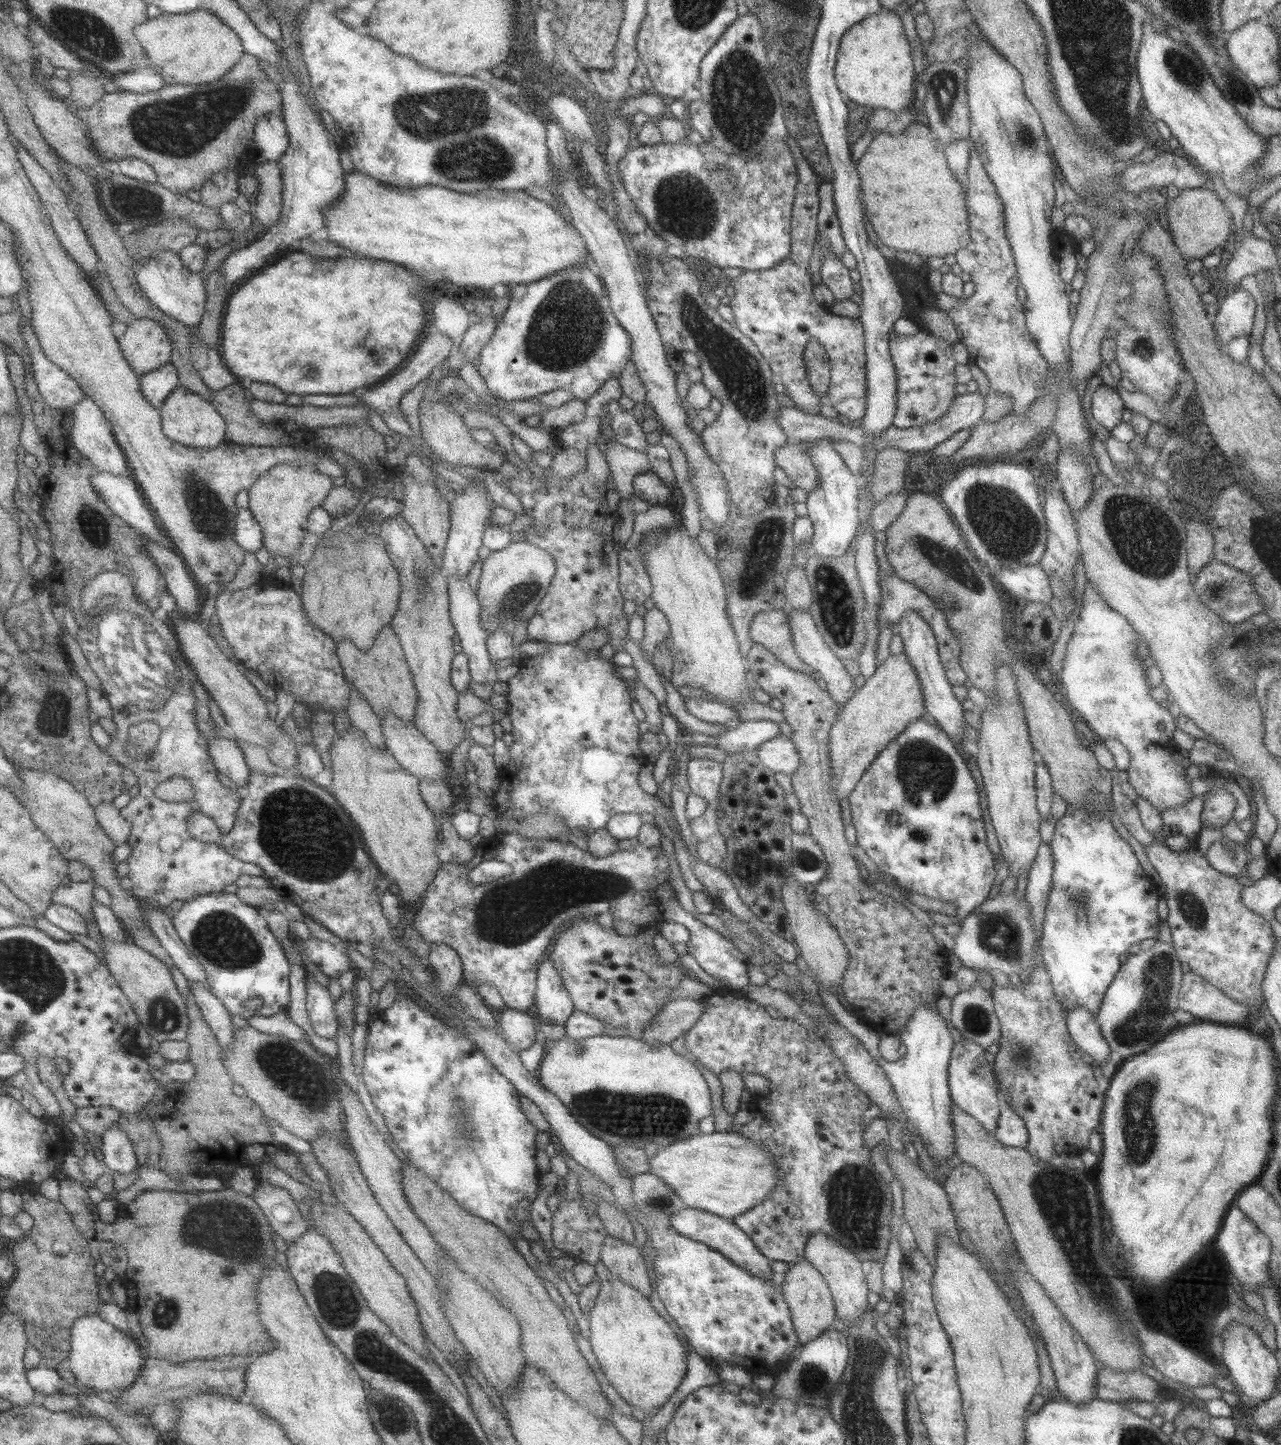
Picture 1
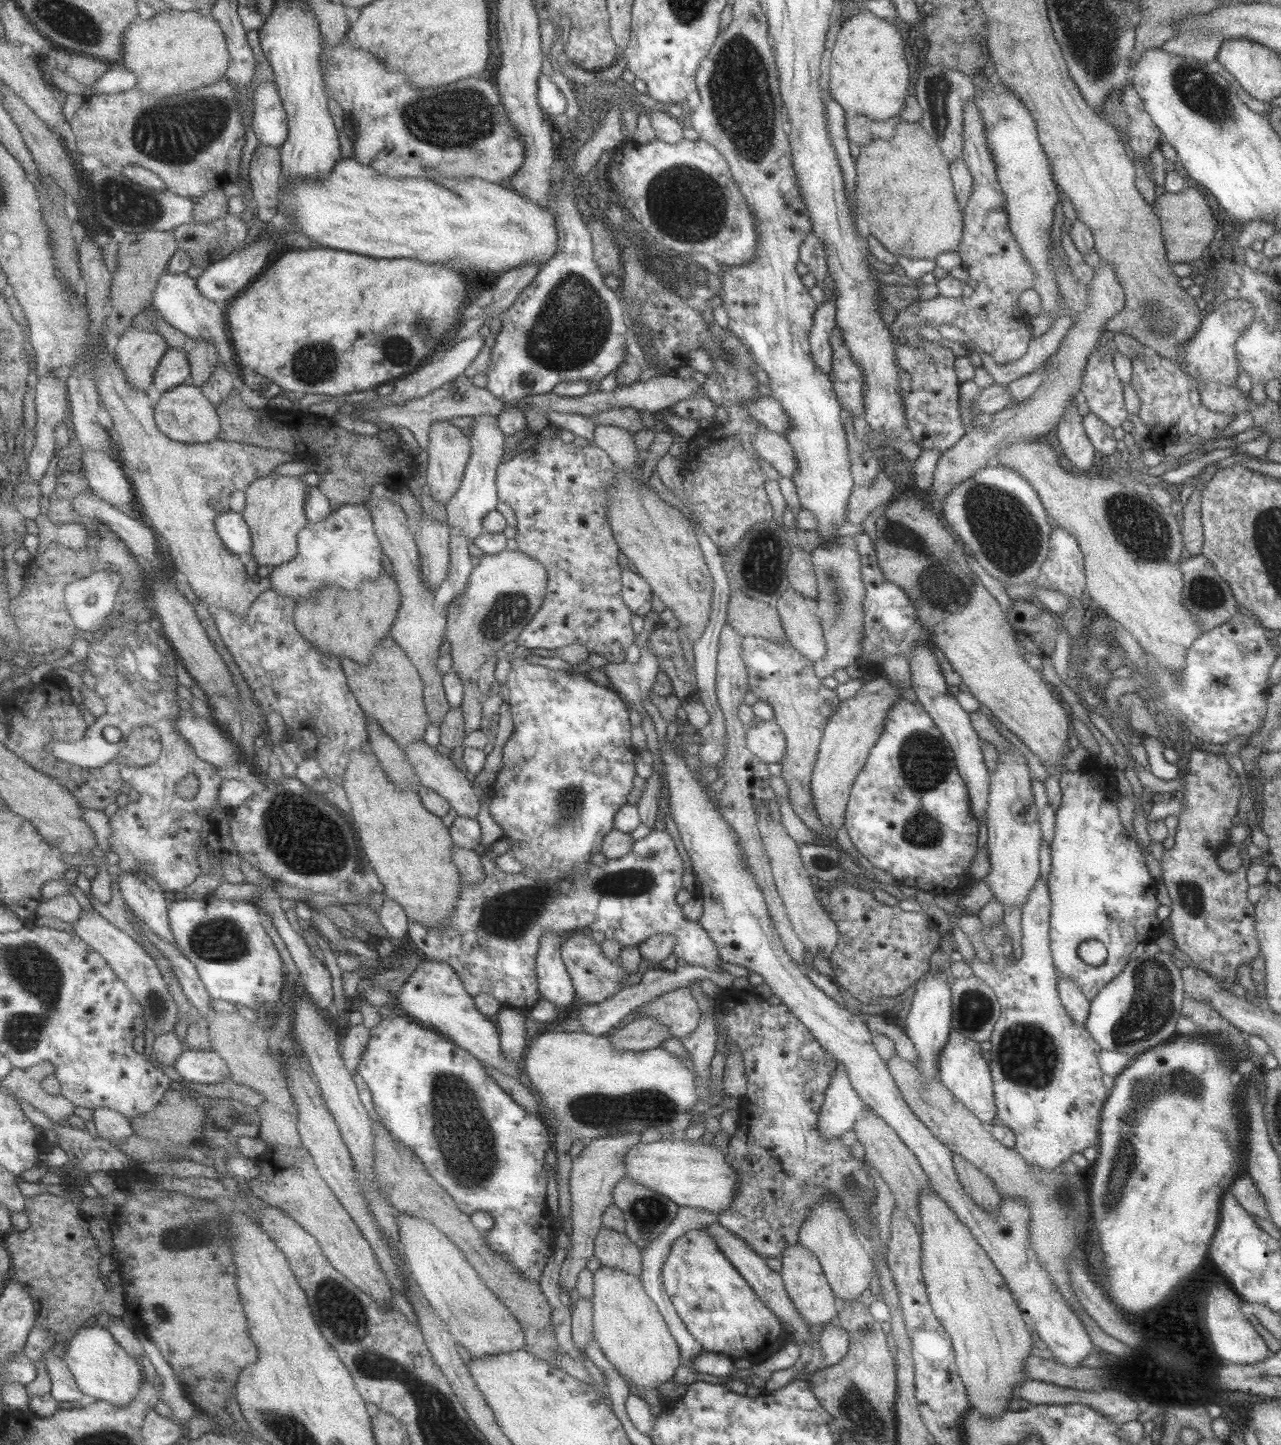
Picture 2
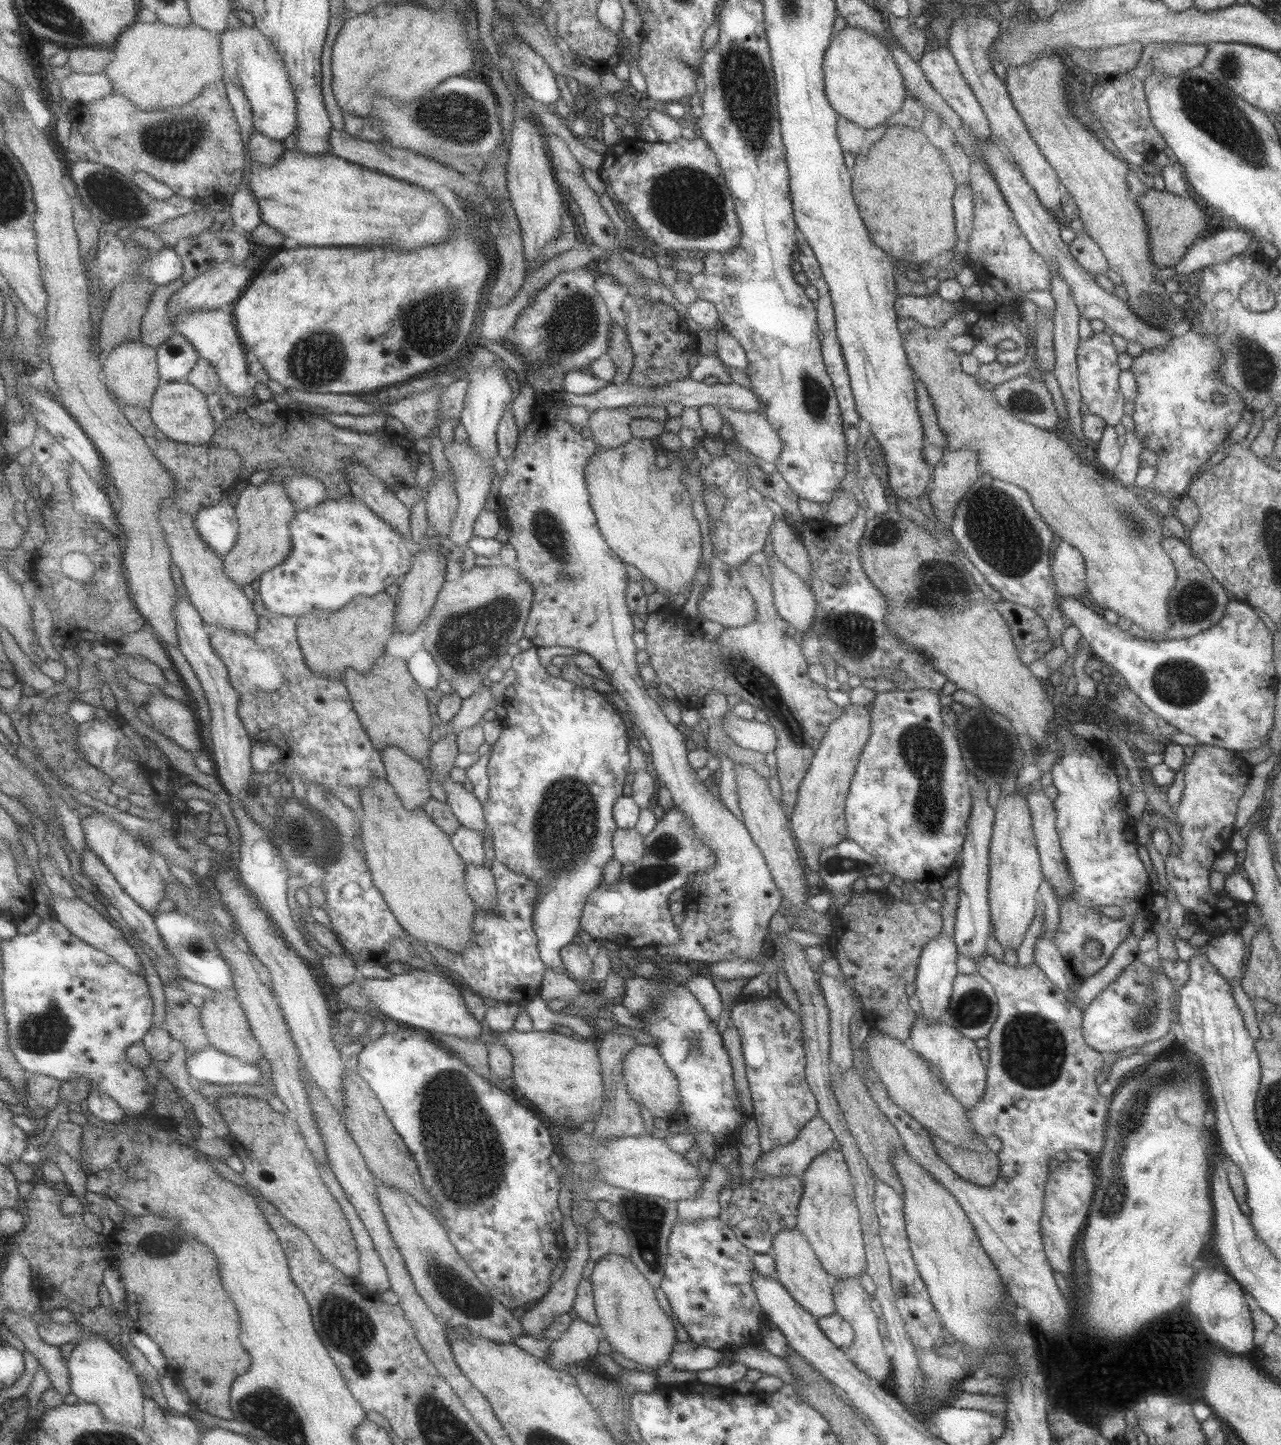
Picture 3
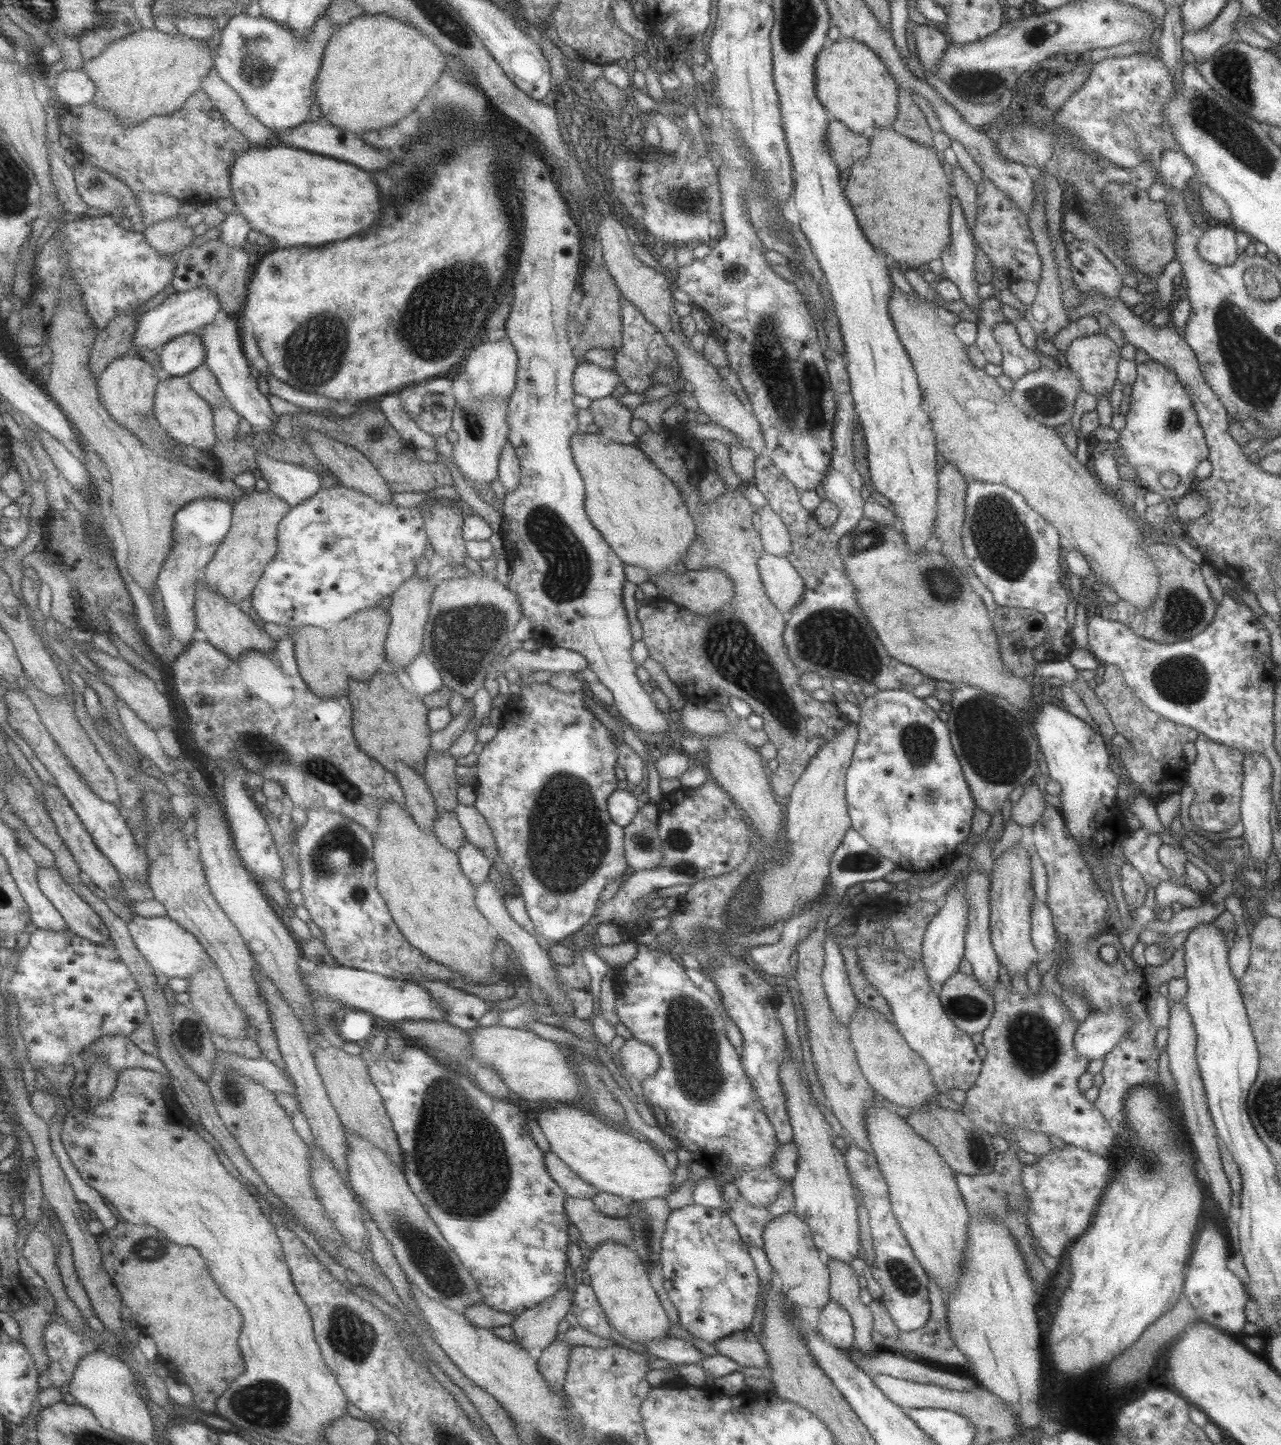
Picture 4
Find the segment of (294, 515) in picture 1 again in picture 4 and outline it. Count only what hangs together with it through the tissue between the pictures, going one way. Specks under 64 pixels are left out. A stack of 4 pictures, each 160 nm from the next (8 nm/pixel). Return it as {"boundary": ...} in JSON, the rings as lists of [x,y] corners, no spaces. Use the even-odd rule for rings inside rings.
{"boundary":[[[272,491],[250,492],[234,503],[231,532],[223,540],[214,559],[204,568],[204,584],[223,595],[229,603],[241,606],[243,600],[253,596],[267,565],[278,553],[278,533],[281,522],[292,511],[292,506]]]}

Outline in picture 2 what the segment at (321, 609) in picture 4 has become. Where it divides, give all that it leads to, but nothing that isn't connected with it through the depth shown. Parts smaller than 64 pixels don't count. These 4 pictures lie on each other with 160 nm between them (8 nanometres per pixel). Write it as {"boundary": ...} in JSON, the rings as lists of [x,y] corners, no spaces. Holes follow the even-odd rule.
{"boundary":[[[347,504],[334,510],[323,522],[309,522],[299,535],[297,556],[284,565],[273,568],[266,580],[272,582],[272,589],[289,599],[313,599],[313,595],[324,586],[342,586],[345,590],[354,590],[363,580],[375,580],[383,571],[381,567],[380,540],[377,540],[375,526],[369,510],[363,505]]]}

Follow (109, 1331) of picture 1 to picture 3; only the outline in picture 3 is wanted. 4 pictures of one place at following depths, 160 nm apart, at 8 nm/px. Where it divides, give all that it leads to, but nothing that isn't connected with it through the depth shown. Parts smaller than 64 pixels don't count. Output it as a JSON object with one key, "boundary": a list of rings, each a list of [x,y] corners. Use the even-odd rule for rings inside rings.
{"boundary":[[[98,1333],[76,1344],[70,1354],[68,1367],[72,1378],[72,1392],[80,1402],[98,1404],[105,1419],[129,1427],[141,1429],[145,1426],[145,1399],[139,1380],[139,1372],[126,1353],[111,1344],[111,1341]]]}

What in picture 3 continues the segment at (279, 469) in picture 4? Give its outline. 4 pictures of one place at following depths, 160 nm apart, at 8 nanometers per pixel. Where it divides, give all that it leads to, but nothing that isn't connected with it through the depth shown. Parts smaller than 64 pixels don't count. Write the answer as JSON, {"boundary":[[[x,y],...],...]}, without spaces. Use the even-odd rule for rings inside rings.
{"boundary":[[[309,474],[292,475],[284,484],[298,511],[311,510],[319,504],[325,504],[325,500],[328,499],[327,488],[322,480]]]}

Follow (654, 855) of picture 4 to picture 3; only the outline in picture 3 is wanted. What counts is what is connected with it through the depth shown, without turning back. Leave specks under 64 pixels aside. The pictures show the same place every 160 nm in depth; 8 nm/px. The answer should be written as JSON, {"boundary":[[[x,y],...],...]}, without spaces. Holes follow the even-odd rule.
{"boundary":[[[617,827],[612,834],[613,858],[622,865],[641,860],[646,853],[643,837],[633,827]]]}

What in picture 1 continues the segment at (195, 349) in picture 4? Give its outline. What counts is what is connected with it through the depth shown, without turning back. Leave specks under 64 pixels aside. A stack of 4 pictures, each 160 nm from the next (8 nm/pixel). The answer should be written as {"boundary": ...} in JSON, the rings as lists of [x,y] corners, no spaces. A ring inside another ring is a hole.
{"boundary":[[[172,362],[142,376],[142,388],[145,396],[159,410],[179,384],[180,372]]]}

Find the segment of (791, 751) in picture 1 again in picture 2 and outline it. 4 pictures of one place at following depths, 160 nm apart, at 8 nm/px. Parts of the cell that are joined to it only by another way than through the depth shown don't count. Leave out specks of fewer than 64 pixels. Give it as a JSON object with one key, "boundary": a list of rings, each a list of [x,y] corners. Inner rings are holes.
{"boundary":[[[775,720],[761,721],[744,729],[745,747],[764,763],[780,761],[785,753],[785,739]]]}

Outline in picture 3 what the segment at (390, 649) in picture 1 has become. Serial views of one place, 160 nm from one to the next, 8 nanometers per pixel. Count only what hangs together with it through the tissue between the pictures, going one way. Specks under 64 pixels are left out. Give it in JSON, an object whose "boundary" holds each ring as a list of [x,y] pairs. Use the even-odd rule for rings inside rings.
{"boundary":[[[384,651],[376,666],[379,668],[373,667],[373,674],[377,674],[373,680],[369,676],[371,672],[359,674],[355,670],[345,671],[347,676],[344,681],[351,690],[353,708],[361,726],[377,751],[381,752],[385,747],[397,747],[413,760],[421,761],[431,747],[429,738],[433,727],[424,689],[413,679],[406,661],[401,658]]]}

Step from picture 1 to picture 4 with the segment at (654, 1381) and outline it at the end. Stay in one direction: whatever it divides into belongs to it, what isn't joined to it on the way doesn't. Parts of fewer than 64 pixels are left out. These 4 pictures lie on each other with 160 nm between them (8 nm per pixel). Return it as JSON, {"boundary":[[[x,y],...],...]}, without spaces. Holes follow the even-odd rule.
{"boundary":[[[613,1239],[606,1240],[591,1250],[585,1266],[585,1271],[590,1276],[588,1285],[604,1310],[613,1331],[641,1345],[645,1341],[668,1336],[669,1319],[644,1271],[641,1259],[631,1247]]]}

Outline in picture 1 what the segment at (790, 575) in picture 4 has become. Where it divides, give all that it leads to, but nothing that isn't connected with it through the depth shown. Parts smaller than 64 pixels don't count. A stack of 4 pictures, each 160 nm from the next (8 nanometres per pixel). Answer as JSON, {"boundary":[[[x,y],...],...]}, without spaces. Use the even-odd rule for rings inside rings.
{"boundary":[[[784,608],[787,612],[788,623],[791,633],[793,648],[797,656],[809,666],[816,678],[822,678],[826,682],[826,691],[831,698],[838,704],[838,708],[856,691],[853,677],[847,671],[847,666],[831,652],[825,644],[821,633],[818,632],[815,621],[805,610],[791,610]]]}

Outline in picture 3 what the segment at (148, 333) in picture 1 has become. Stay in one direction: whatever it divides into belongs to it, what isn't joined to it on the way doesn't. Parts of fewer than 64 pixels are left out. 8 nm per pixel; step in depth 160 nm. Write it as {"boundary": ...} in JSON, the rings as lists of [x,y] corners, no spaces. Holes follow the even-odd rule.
{"boundary":[[[141,338],[122,342],[103,362],[106,373],[106,385],[109,387],[116,402],[122,402],[137,408],[152,406],[154,396],[160,387],[160,368],[158,367],[158,349],[141,341]]]}

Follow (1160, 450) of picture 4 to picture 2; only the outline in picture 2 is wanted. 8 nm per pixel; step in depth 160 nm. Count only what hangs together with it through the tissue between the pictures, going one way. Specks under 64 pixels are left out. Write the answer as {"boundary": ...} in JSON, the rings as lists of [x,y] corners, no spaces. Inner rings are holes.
{"boundary":[[[1245,299],[1228,300],[1221,306],[1203,313],[1202,321],[1193,336],[1178,348],[1179,363],[1152,351],[1144,351],[1142,357],[1130,359],[1132,371],[1130,383],[1140,400],[1138,417],[1147,427],[1153,447],[1186,442],[1191,436],[1200,440],[1213,440],[1232,421],[1227,413],[1218,413],[1203,406],[1198,391],[1202,382],[1216,382],[1231,386],[1236,382],[1238,366],[1233,343],[1239,333],[1252,321],[1254,304]]]}

